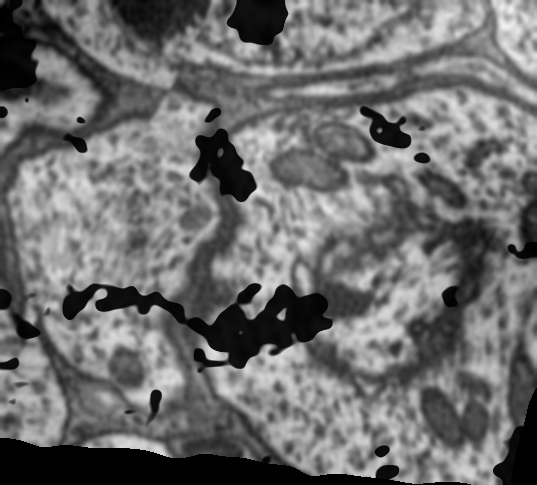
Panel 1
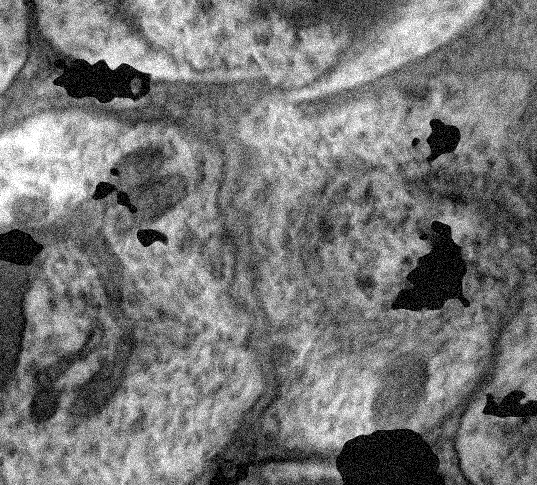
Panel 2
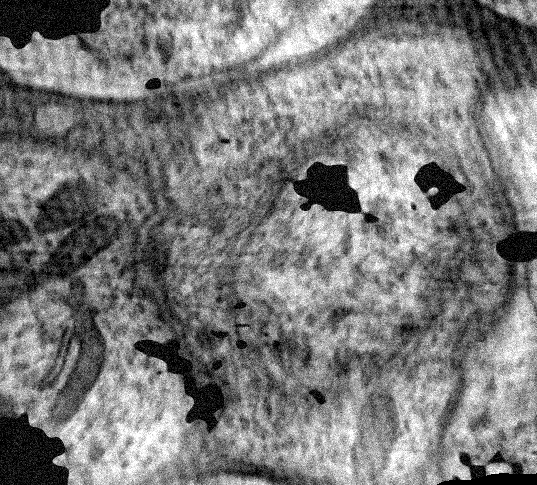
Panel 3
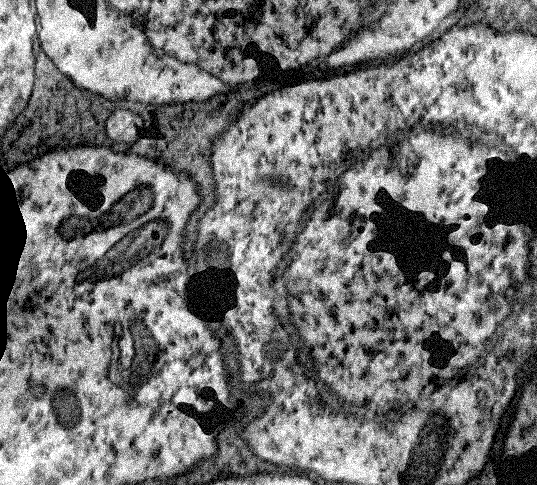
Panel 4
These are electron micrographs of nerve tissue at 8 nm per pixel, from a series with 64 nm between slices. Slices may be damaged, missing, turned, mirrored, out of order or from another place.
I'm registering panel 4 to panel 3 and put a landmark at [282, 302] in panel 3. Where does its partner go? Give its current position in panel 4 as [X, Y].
[347, 316]

